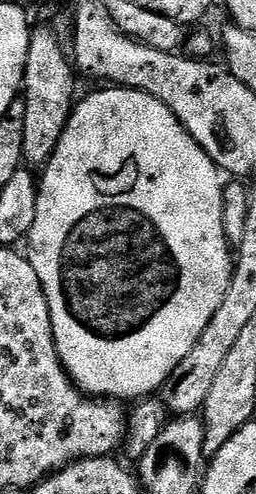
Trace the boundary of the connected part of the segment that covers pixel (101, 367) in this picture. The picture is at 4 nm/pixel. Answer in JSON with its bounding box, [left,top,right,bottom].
[28,88,234,400]

